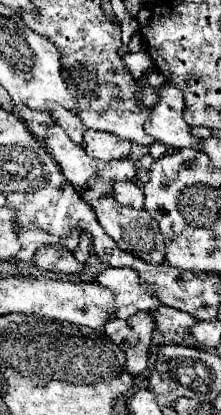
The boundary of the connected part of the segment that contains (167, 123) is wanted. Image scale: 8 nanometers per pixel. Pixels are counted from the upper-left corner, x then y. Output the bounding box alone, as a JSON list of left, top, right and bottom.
[144,84,200,150]

